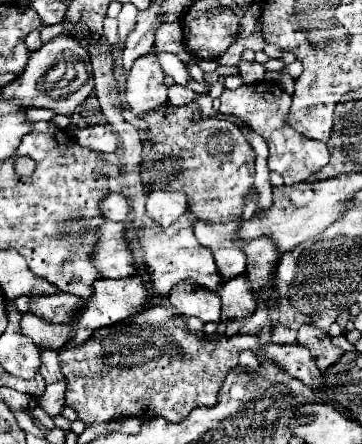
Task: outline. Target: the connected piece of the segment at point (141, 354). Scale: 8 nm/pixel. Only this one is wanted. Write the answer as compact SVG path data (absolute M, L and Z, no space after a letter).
M147 307L141 315L135 315L133 319L118 325L111 325L95 330L92 336L77 351L59 351L61 359L61 371L69 383L69 391L65 395L67 405L73 407L79 413L79 419L83 423L105 423L115 419L127 419L127 417L139 417L139 419L151 419L151 417L165 417L173 423L183 421L195 407L215 405L217 393L231 369L237 367L237 357L243 349L253 351L255 355L263 355L269 359L275 359L281 367L289 371L295 379L303 381L305 385L313 389L325 389L323 373L313 363L313 357L309 349L301 345L257 345L255 335L207 335L203 331L189 331L183 317L173 313L171 307Z

